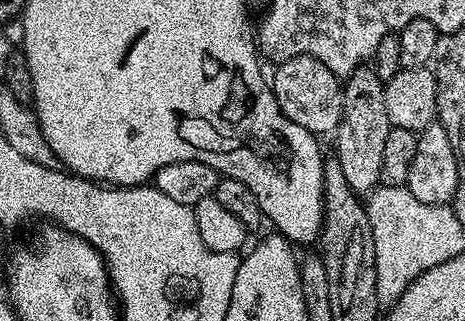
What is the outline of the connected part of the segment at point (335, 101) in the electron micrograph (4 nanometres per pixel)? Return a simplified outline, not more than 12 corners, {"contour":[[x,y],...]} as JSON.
{"contour":[[289,58],[269,83],[289,122],[334,133],[343,84],[325,62]]}

